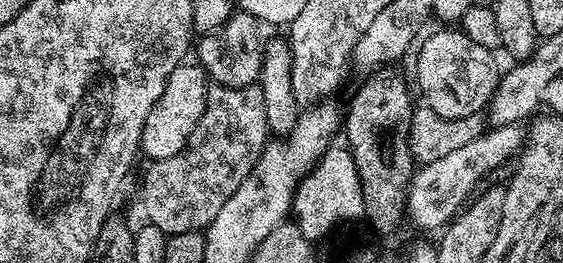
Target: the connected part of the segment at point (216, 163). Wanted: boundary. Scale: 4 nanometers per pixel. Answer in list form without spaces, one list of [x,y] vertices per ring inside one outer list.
[[[216,84],[208,85],[205,110],[201,120],[197,120],[186,148],[177,152],[177,156],[152,161],[147,175],[143,178],[143,210],[147,213],[146,221],[161,228],[161,232],[168,236],[194,230],[206,231],[213,216],[221,212],[225,200],[229,200],[229,196],[233,196],[233,192],[241,188],[241,180],[249,176],[268,142],[265,100],[259,85],[243,87],[240,90],[227,89]]]

